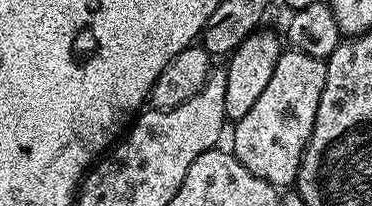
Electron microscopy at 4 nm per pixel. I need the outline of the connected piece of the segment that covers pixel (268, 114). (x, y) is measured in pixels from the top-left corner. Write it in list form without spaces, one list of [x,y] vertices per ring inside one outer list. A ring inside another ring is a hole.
[[[283,50],[256,105],[233,124],[232,153],[248,173],[256,173],[256,177],[279,189],[285,189],[289,183],[290,186],[297,184],[300,161],[312,137],[312,125],[316,121],[316,109],[320,105],[320,93],[324,93],[325,80],[325,59],[317,59],[303,51]]]

